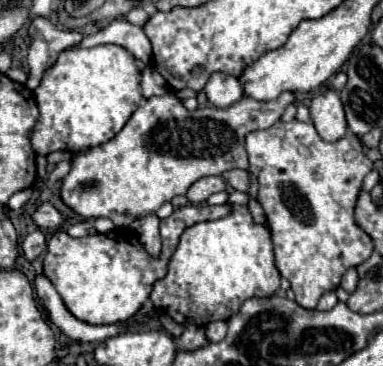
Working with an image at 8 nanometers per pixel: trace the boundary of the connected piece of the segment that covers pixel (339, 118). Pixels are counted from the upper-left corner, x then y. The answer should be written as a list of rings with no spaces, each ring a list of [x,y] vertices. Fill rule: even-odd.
[[[332,89],[322,93],[322,95],[316,95],[312,99],[310,115],[312,115],[312,123],[318,131],[318,135],[324,141],[338,141],[348,131],[340,95]]]

